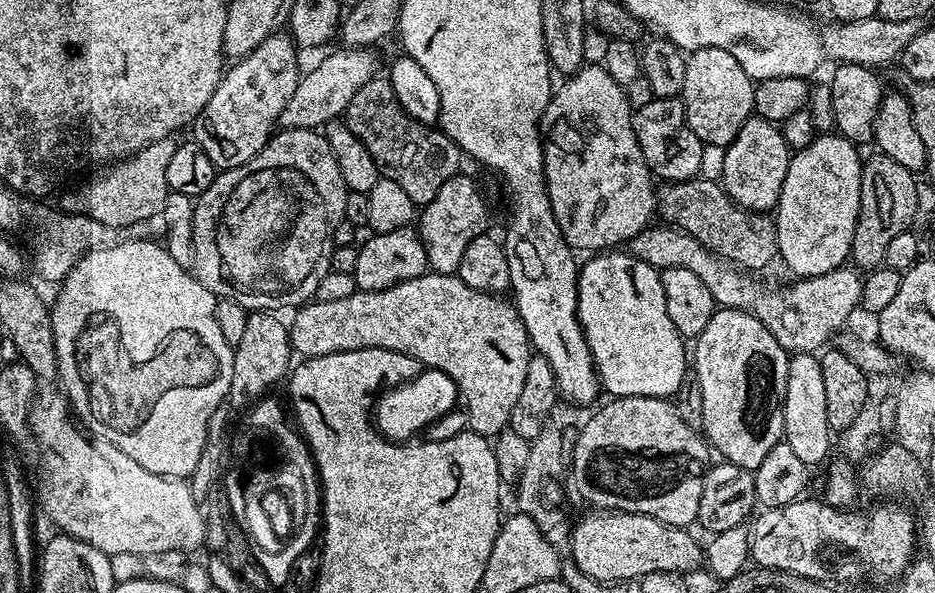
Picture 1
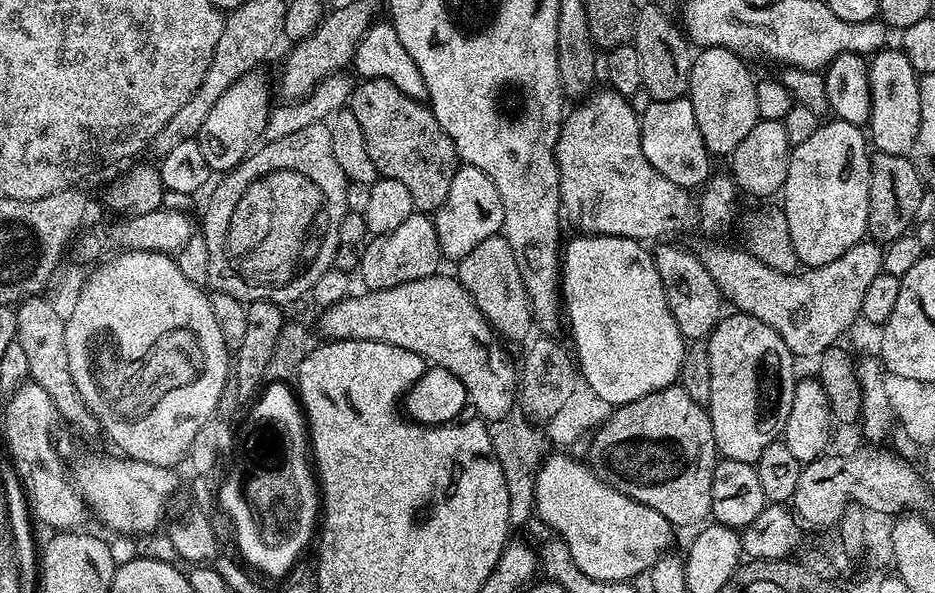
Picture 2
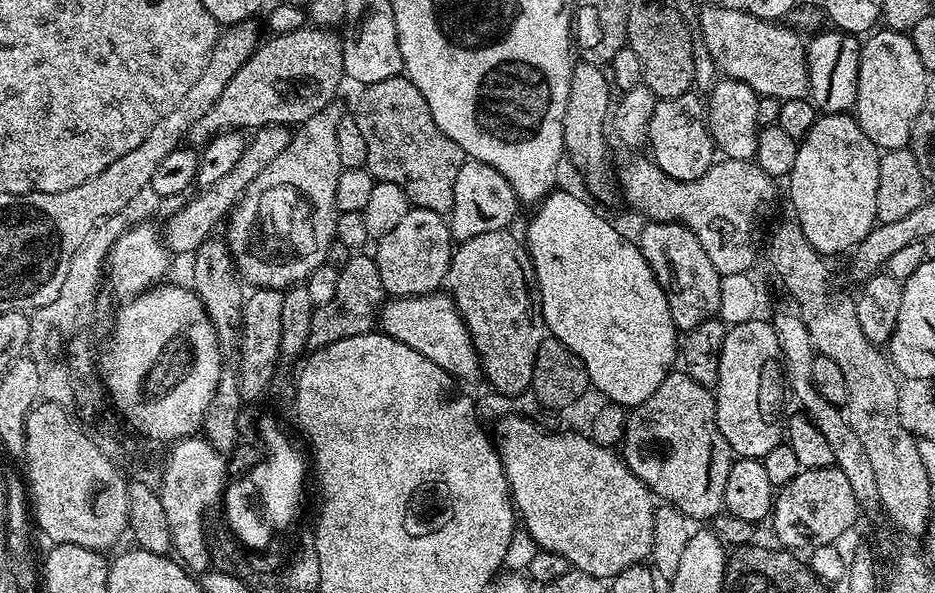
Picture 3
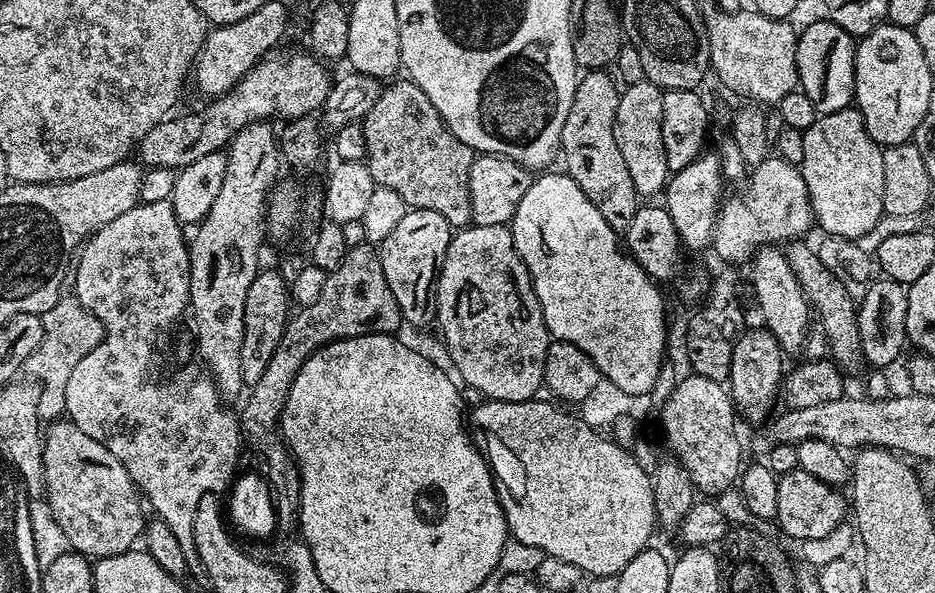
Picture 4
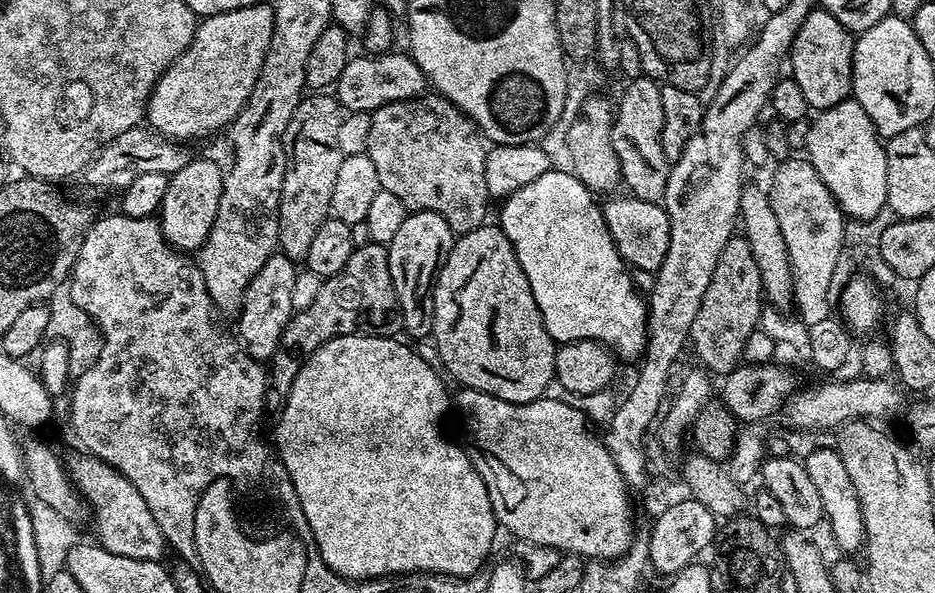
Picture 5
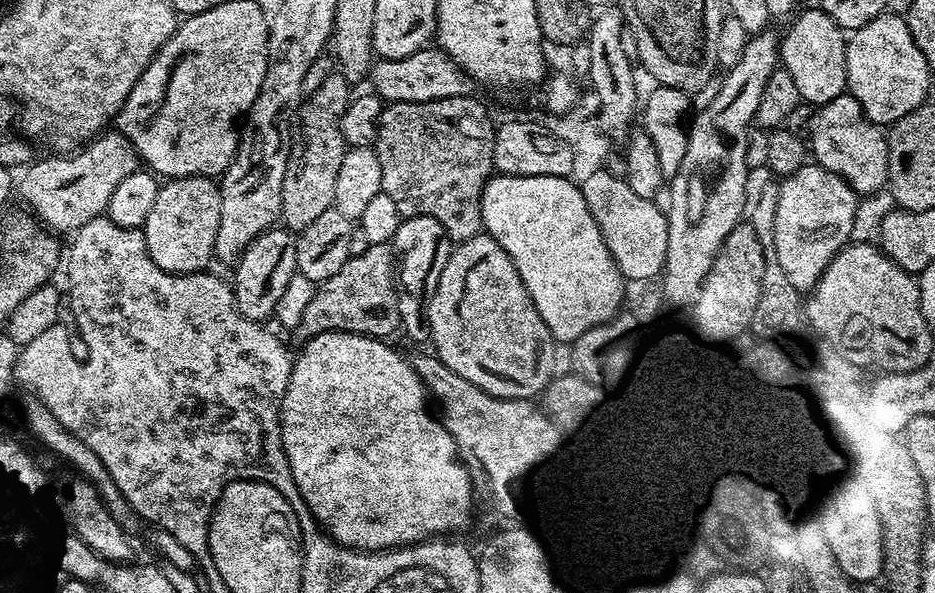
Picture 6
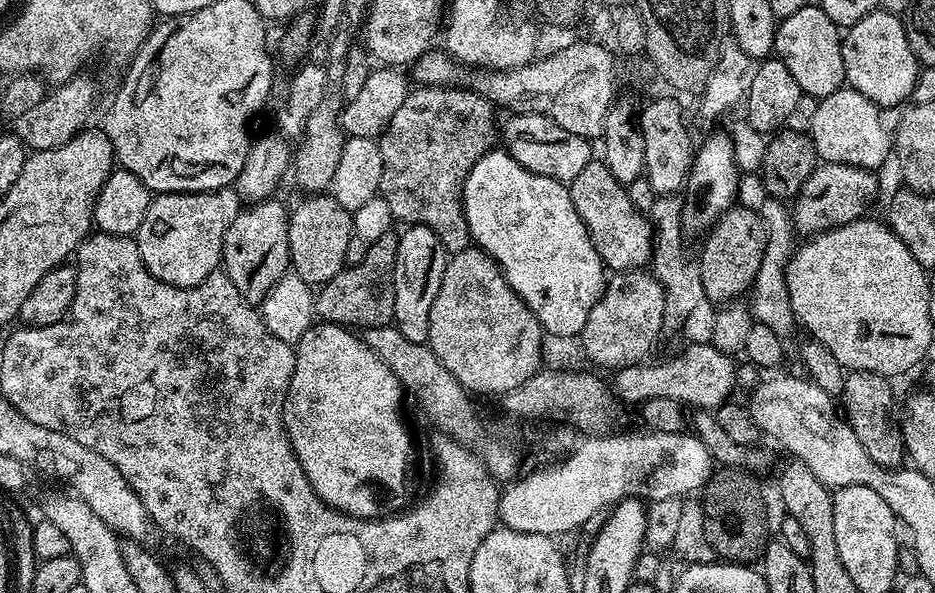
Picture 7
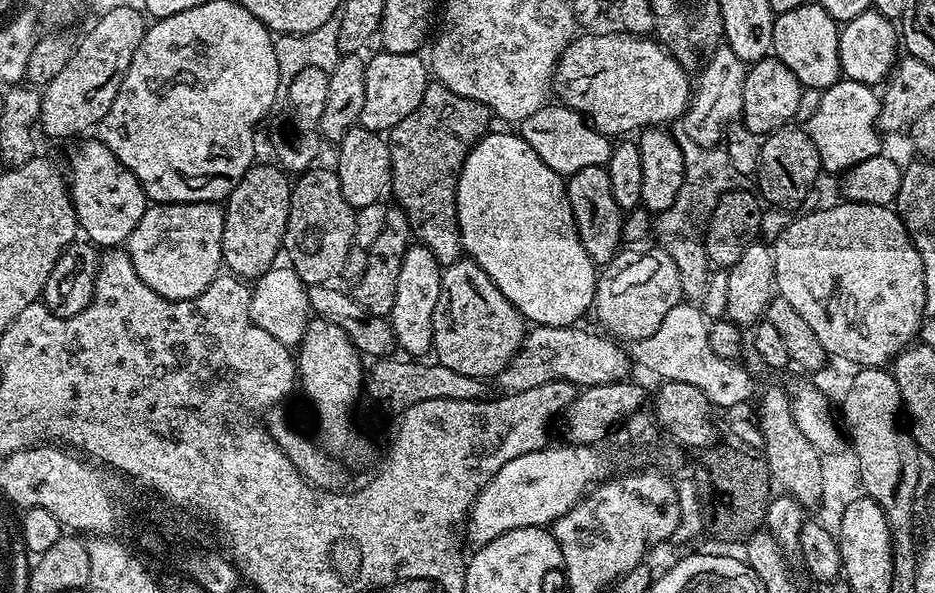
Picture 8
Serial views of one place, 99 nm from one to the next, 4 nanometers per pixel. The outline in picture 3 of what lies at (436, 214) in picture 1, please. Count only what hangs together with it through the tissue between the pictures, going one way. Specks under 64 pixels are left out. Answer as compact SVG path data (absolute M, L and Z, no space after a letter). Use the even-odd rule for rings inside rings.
M465 159L462 170L458 170L458 182L454 182L454 206L450 213L453 241L478 238L478 234L490 234L494 230L505 230L516 216L518 201L510 182L486 162Z

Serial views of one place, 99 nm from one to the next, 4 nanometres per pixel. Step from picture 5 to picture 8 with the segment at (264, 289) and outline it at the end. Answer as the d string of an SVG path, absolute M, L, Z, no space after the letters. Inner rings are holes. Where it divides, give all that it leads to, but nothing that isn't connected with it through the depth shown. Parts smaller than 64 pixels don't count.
M272 162L260 163L253 163L223 205L222 264L231 275L245 282L255 282L277 263L276 255L279 257L284 247L292 197L292 184L284 169Z

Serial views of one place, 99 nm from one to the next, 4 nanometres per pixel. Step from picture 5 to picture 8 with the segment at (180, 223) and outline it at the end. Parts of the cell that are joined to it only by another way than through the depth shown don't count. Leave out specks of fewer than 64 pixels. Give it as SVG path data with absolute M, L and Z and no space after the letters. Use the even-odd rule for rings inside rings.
M198 202L197 204L158 204L153 203L142 214L142 222L138 222L138 226L134 226L134 230L129 234L126 241L126 251L130 262L134 262L134 270L138 270L138 278L142 278L142 282L146 282L146 286L150 286L150 290L154 290L154 294L162 294L162 298L170 298L171 300L185 300L186 298L194 298L198 294L202 294L202 290L206 290L206 286L210 286L210 282L214 282L214 278L221 275L222 261L222 230L224 229L224 210L219 203Z

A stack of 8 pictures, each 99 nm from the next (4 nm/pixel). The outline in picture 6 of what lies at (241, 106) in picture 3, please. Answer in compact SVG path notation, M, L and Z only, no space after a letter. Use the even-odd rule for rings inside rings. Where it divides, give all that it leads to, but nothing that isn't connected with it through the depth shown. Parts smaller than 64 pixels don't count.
M119 130L103 131L71 154L48 154L45 157L45 160L37 159L23 169L24 177L21 180L19 177L18 180L18 196L32 207L29 208L31 215L56 234L61 234L60 232L71 234L77 228L86 226L86 222L90 222L94 217L105 215L108 211L110 194L114 194L118 182L122 182L122 178L130 178L130 174L134 174L142 164L132 143Z

